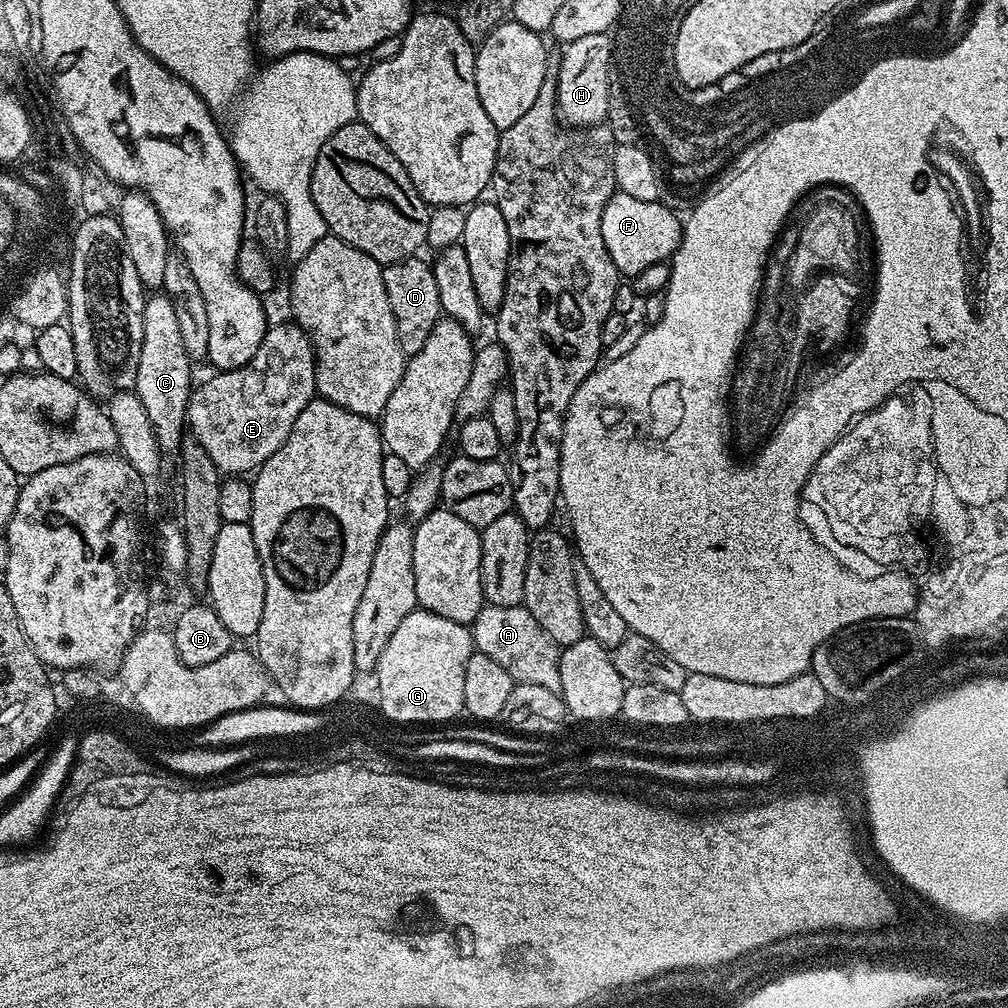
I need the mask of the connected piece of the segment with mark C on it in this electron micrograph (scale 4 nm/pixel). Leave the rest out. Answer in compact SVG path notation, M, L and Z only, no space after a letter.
M163 294L149 295L144 301L144 333L134 391L142 406L146 406L161 453L175 453L186 435L188 400L194 387L192 368L193 361L188 359L186 346L182 346L182 334L178 334L178 318L170 298Z

